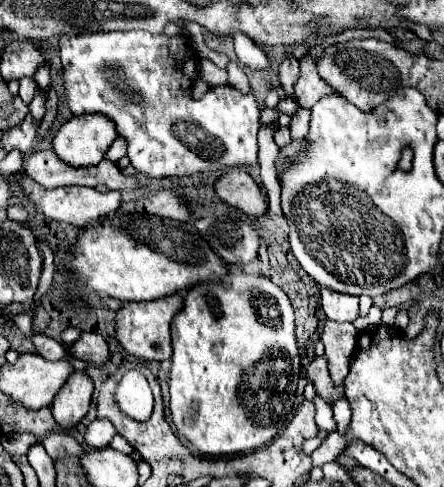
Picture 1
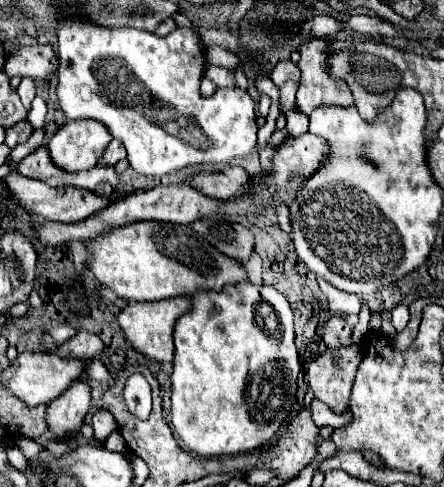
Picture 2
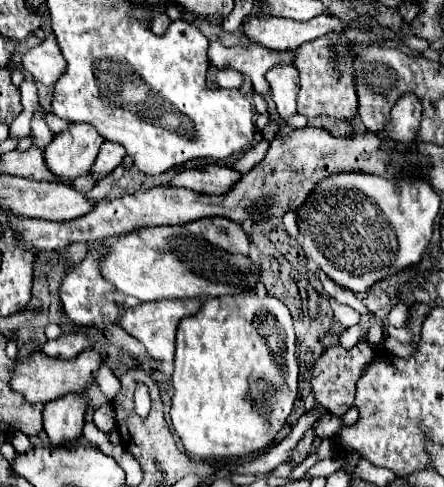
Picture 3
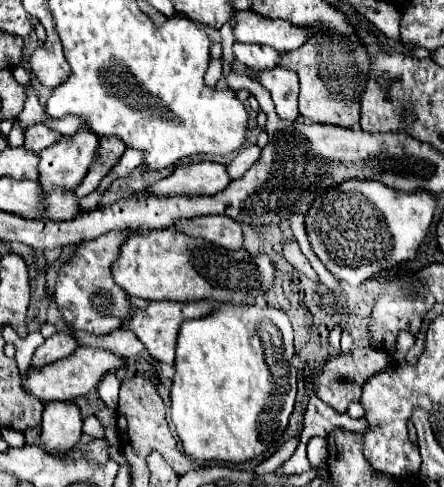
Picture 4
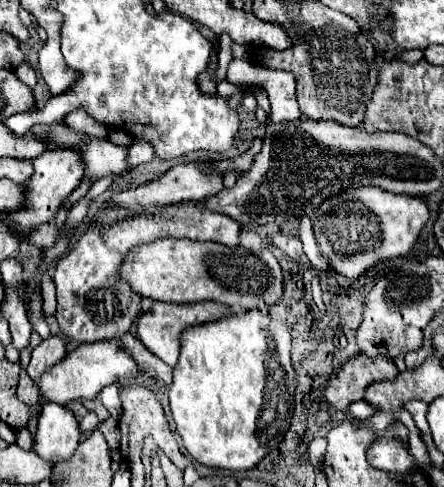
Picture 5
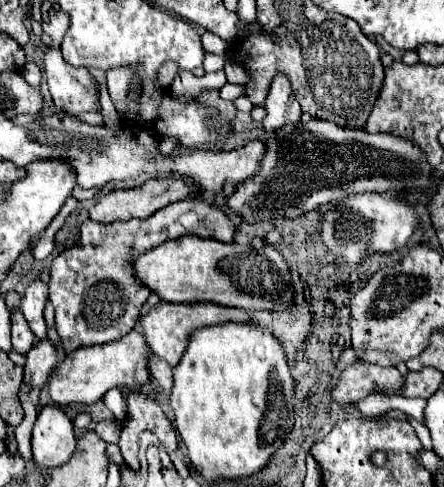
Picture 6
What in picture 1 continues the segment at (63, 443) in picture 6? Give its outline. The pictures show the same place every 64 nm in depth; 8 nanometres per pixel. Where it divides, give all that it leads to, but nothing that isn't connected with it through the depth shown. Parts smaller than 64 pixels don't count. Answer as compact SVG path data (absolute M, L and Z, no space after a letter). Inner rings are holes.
M74 372L56 394L50 410L56 424L64 430L74 428L88 412L92 400L92 380L84 372Z

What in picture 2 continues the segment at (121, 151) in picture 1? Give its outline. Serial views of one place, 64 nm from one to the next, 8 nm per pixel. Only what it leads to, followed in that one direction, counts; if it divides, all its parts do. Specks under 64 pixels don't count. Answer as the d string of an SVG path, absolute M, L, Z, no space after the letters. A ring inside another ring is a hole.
M112 140L112 142L108 144L108 148L104 150L102 158L98 160L98 164L102 164L102 166L114 166L114 164L120 162L122 158L126 158L126 156L124 156L124 146L120 144L120 140Z

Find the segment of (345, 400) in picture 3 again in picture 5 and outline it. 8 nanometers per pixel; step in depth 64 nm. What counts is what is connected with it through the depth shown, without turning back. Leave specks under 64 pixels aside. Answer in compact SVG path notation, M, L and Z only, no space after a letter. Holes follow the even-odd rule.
M354 354L346 364L342 364L338 374L330 378L324 396L336 410L346 410L352 402L364 398L364 392L372 382L394 380L396 376L398 370L394 362L384 360L382 356L372 360L364 354Z

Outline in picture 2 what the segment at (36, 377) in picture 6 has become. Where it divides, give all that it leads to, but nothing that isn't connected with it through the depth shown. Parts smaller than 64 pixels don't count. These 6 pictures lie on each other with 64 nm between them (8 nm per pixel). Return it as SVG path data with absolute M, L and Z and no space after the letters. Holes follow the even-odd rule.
M76 332L76 336L72 336L70 340L66 340L64 344L58 344L52 352L62 356L62 358L94 358L96 354L102 352L102 340L90 332Z

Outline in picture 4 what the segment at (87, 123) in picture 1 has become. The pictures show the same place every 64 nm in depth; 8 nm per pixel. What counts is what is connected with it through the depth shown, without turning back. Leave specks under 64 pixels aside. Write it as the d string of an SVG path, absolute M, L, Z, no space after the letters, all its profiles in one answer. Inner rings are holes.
M82 130L76 136L64 136L60 144L40 152L38 182L42 192L48 194L52 188L62 188L64 192L74 190L88 174L96 148L98 136Z

